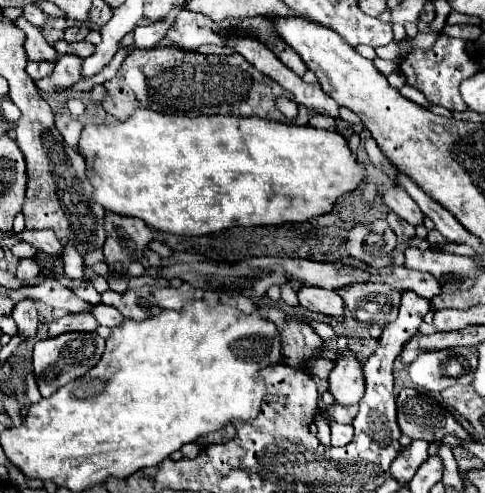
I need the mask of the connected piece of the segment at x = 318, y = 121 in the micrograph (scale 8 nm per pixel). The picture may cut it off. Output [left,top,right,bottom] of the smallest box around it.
[307,109,335,131]

